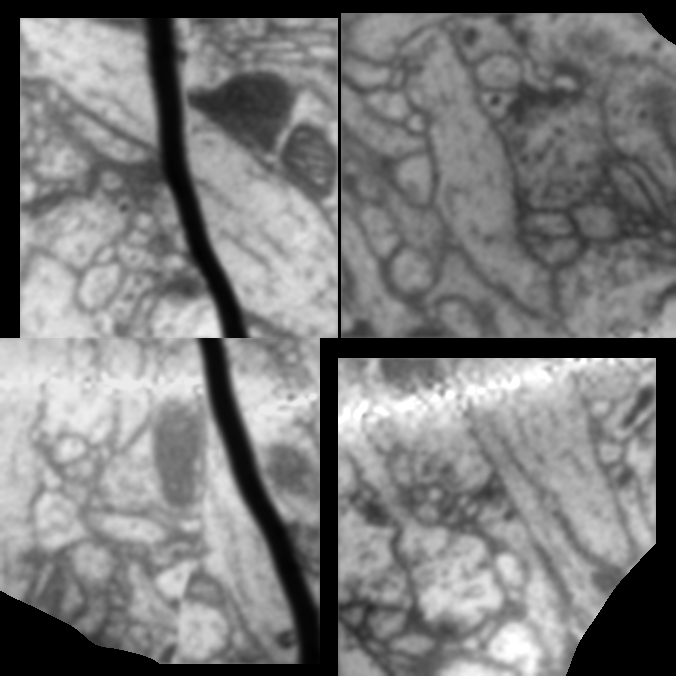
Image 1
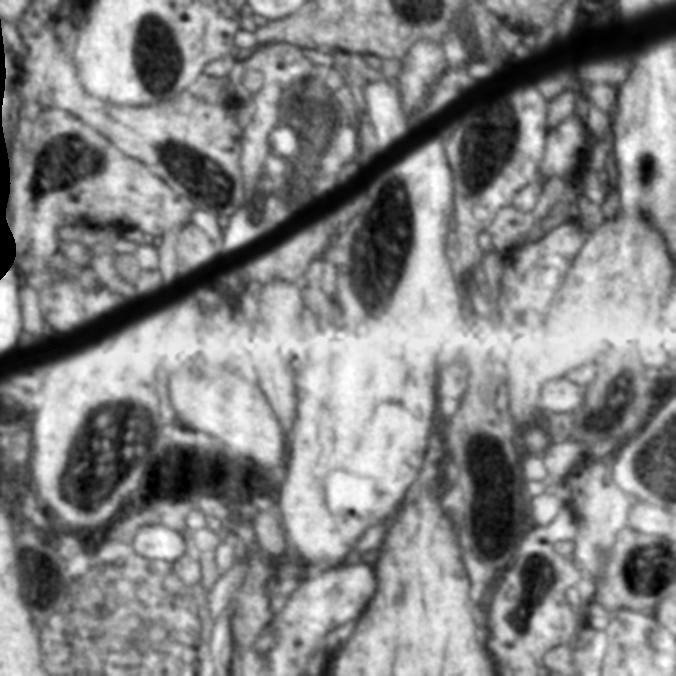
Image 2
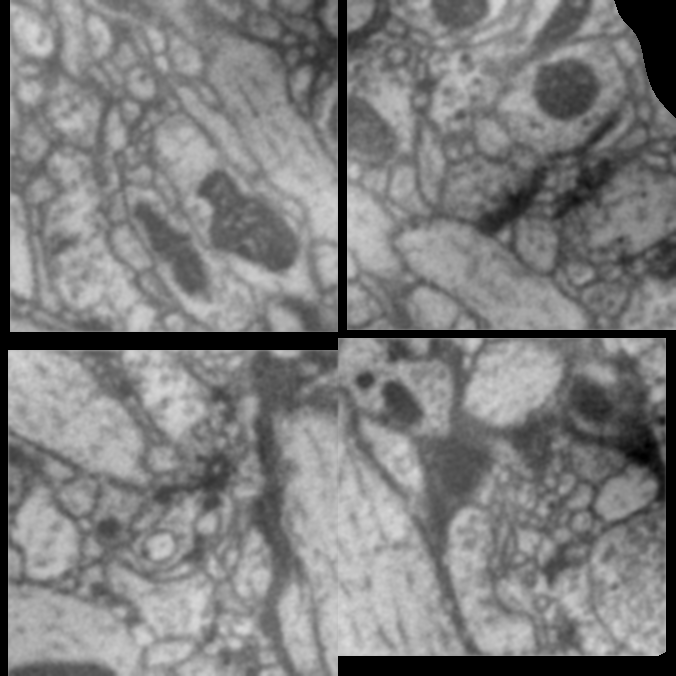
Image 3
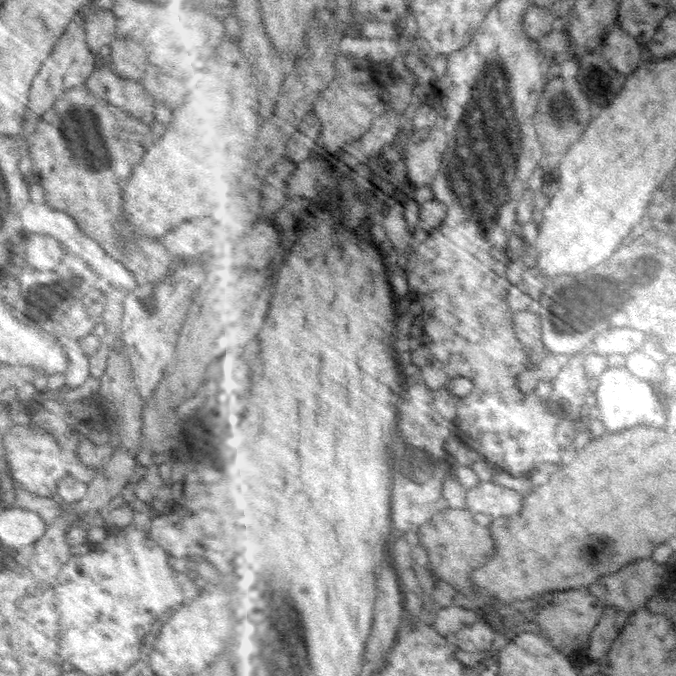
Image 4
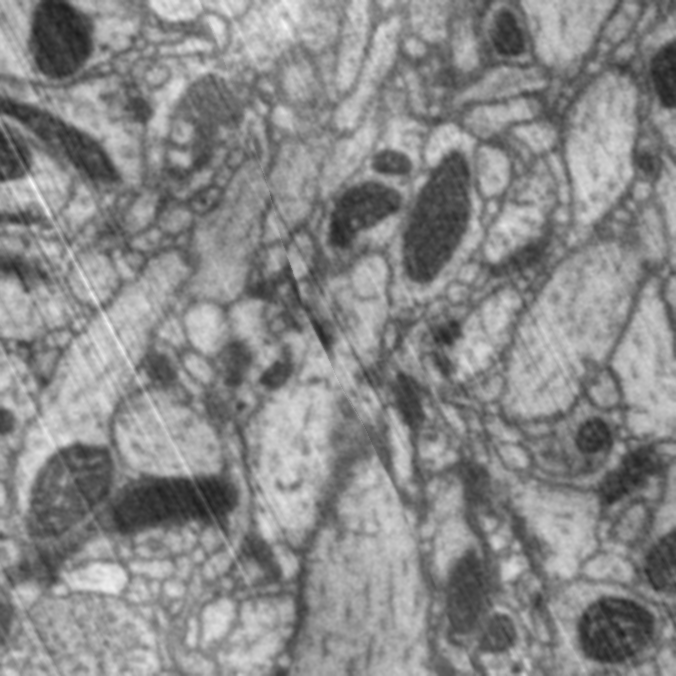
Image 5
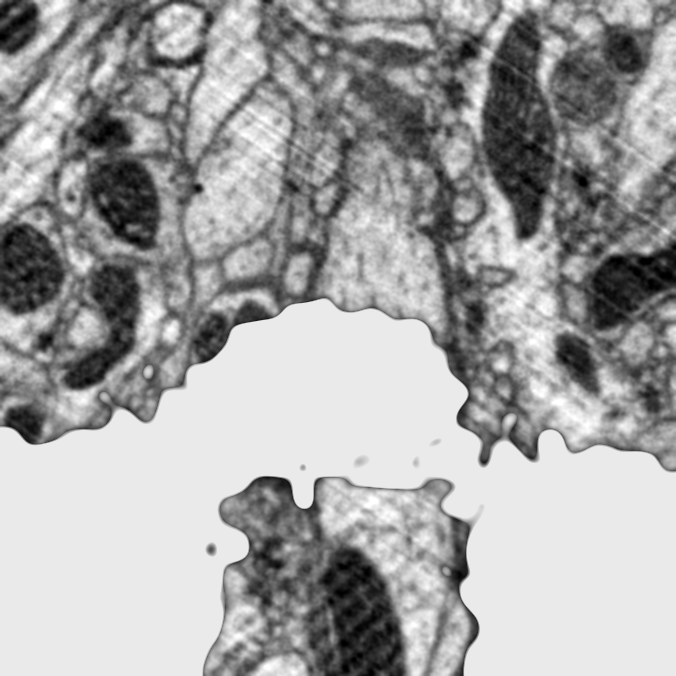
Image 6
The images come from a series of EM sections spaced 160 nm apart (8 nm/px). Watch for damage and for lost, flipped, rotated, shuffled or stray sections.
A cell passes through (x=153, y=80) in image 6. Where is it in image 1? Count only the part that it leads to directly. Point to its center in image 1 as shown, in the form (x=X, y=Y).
(x=594, y=221)

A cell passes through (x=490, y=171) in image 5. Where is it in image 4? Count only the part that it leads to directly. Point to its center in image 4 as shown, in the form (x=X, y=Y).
(x=425, y=149)

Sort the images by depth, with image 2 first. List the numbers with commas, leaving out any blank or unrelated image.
2, 5, 3, 1, 4, 6

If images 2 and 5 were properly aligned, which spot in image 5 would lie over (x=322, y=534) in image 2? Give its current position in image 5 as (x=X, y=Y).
(x=275, y=562)

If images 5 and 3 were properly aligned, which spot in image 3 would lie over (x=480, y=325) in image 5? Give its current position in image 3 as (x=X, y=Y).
(x=181, y=399)

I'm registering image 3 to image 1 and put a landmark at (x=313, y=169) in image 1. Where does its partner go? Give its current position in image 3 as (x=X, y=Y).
(x=391, y=396)

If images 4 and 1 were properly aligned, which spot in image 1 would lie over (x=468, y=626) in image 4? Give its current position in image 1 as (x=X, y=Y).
(x=30, y=183)

